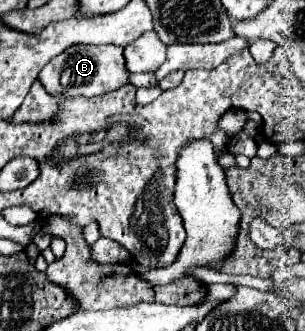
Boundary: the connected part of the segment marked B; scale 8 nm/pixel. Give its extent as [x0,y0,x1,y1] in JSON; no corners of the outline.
[38,46,130,98]

